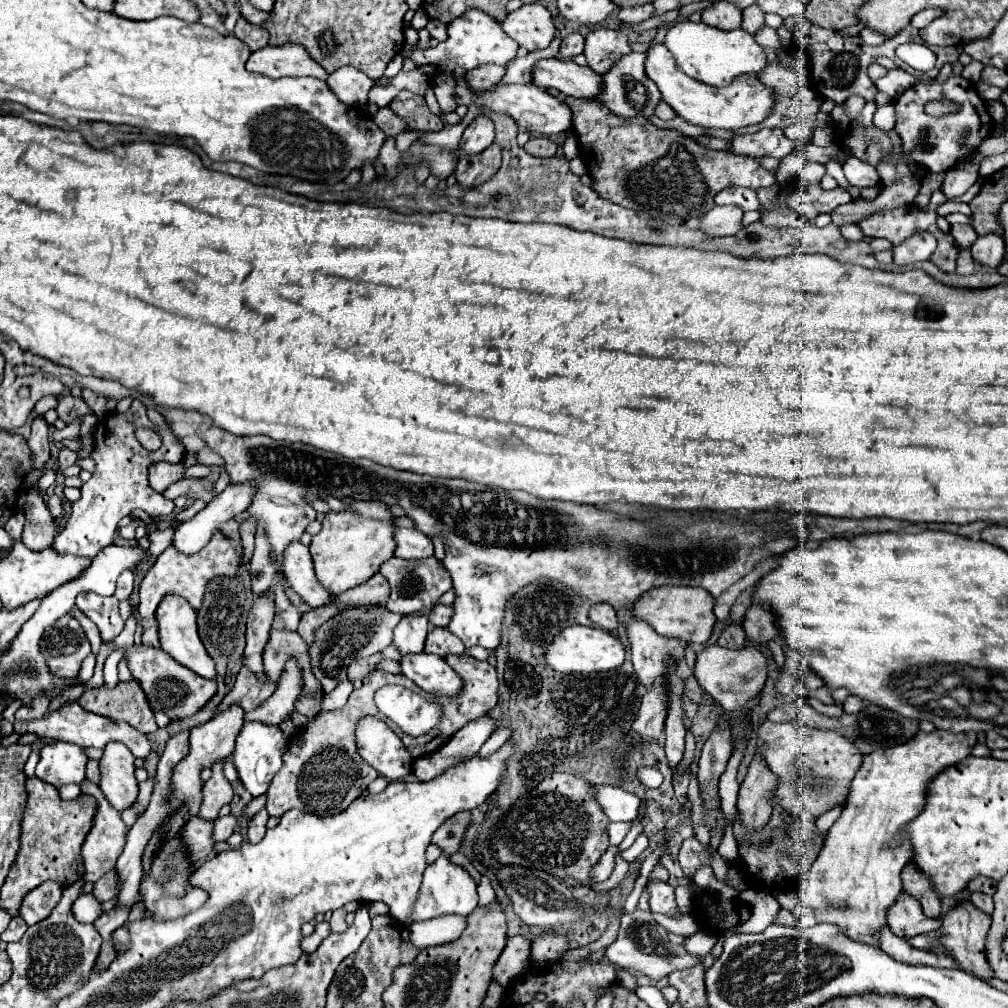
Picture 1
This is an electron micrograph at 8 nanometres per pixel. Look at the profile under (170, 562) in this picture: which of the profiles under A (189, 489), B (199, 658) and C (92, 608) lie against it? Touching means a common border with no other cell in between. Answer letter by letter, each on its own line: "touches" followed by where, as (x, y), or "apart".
A: apart
B: touches (179, 596)
C: apart

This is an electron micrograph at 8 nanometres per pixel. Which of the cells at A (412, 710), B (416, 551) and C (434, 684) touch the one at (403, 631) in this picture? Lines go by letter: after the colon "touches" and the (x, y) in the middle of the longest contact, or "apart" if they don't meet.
A: apart
B: apart
C: touches (412, 652)

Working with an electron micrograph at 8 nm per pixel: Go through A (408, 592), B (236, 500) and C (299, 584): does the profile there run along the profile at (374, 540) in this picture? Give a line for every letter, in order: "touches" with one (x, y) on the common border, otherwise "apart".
A: touches (384, 562)
B: apart
C: touches (315, 575)

